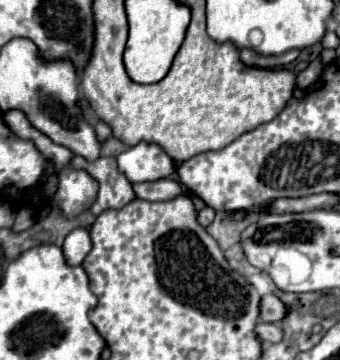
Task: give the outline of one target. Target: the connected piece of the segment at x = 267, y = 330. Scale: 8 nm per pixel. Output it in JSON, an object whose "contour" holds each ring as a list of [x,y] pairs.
{"contour":[[[257,322],[255,326],[255,336],[263,342],[263,344],[273,344],[279,342],[283,338],[283,332],[279,328],[279,324],[267,324],[267,322]]]}

